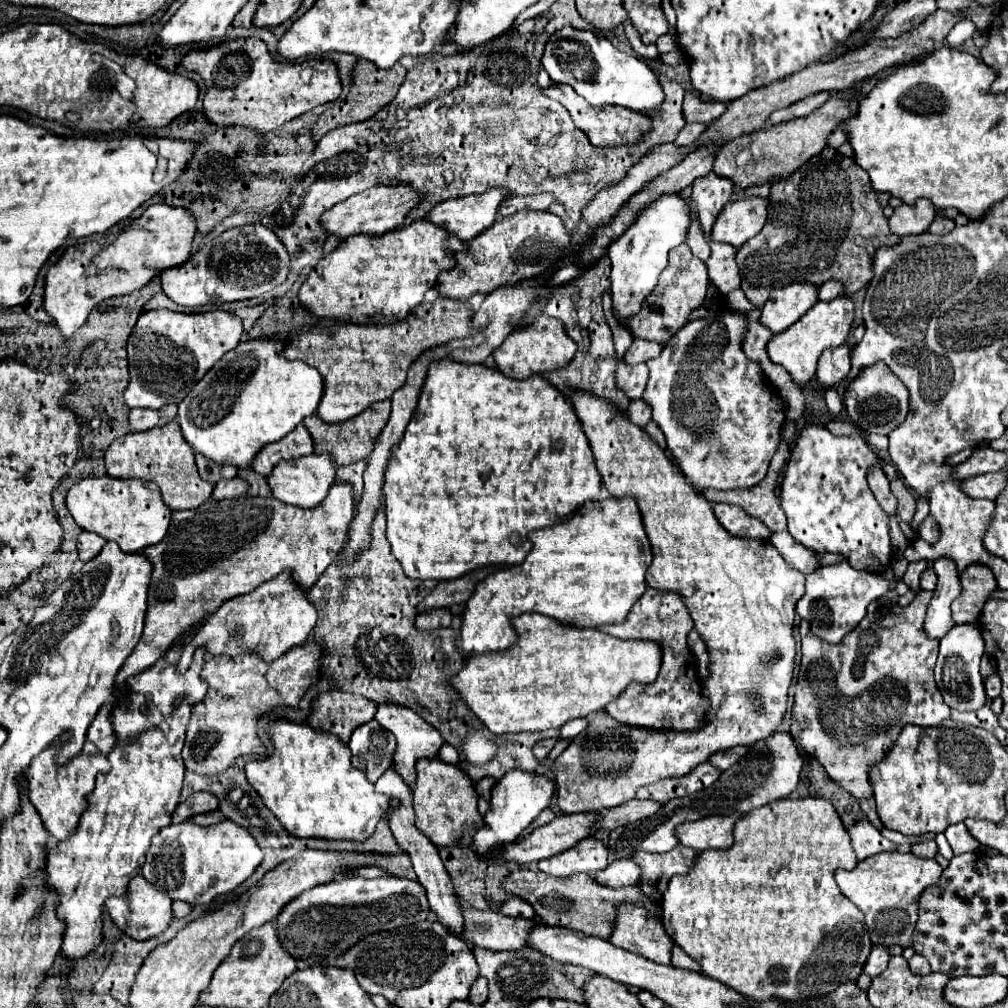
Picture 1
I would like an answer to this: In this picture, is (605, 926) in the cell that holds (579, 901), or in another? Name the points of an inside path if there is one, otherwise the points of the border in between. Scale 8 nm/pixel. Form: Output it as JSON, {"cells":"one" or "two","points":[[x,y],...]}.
{"cells":"one","points":[[589,917]]}

